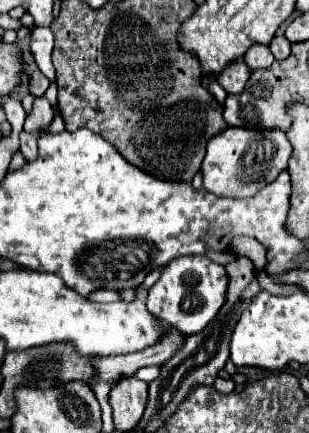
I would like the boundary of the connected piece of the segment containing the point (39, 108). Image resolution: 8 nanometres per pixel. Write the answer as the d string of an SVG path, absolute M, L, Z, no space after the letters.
M38 97L34 101L32 113L26 117L24 123L24 131L26 133L34 133L36 137L42 137L44 133L48 133L48 125L54 119L54 109L52 105L46 101L46 97Z

